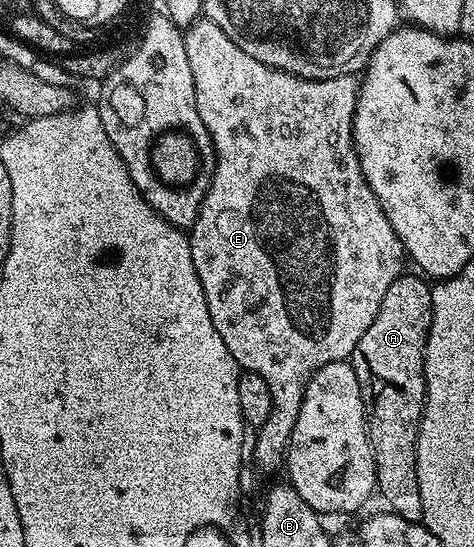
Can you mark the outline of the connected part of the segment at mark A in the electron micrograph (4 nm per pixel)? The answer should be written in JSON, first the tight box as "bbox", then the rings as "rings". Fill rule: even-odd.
{"bbox":[357,273,432,523],"rings":[[[404,273],[397,277],[397,281],[393,281],[393,285],[389,285],[385,297],[381,300],[381,309],[377,309],[377,317],[373,317],[373,325],[369,325],[369,329],[365,333],[365,337],[361,337],[357,348],[358,358],[363,358],[365,366],[371,369],[371,375],[375,379],[380,379],[379,388],[375,391],[375,400],[369,403],[369,434],[371,436],[371,448],[373,449],[373,461],[375,462],[375,485],[378,494],[383,494],[383,499],[388,503],[390,514],[400,515],[405,521],[410,523],[422,523],[423,510],[421,509],[421,491],[417,485],[417,437],[419,436],[419,422],[423,419],[423,404],[427,402],[427,378],[423,375],[423,352],[427,349],[427,334],[431,328],[431,289],[432,284],[428,282],[422,274]]]}

